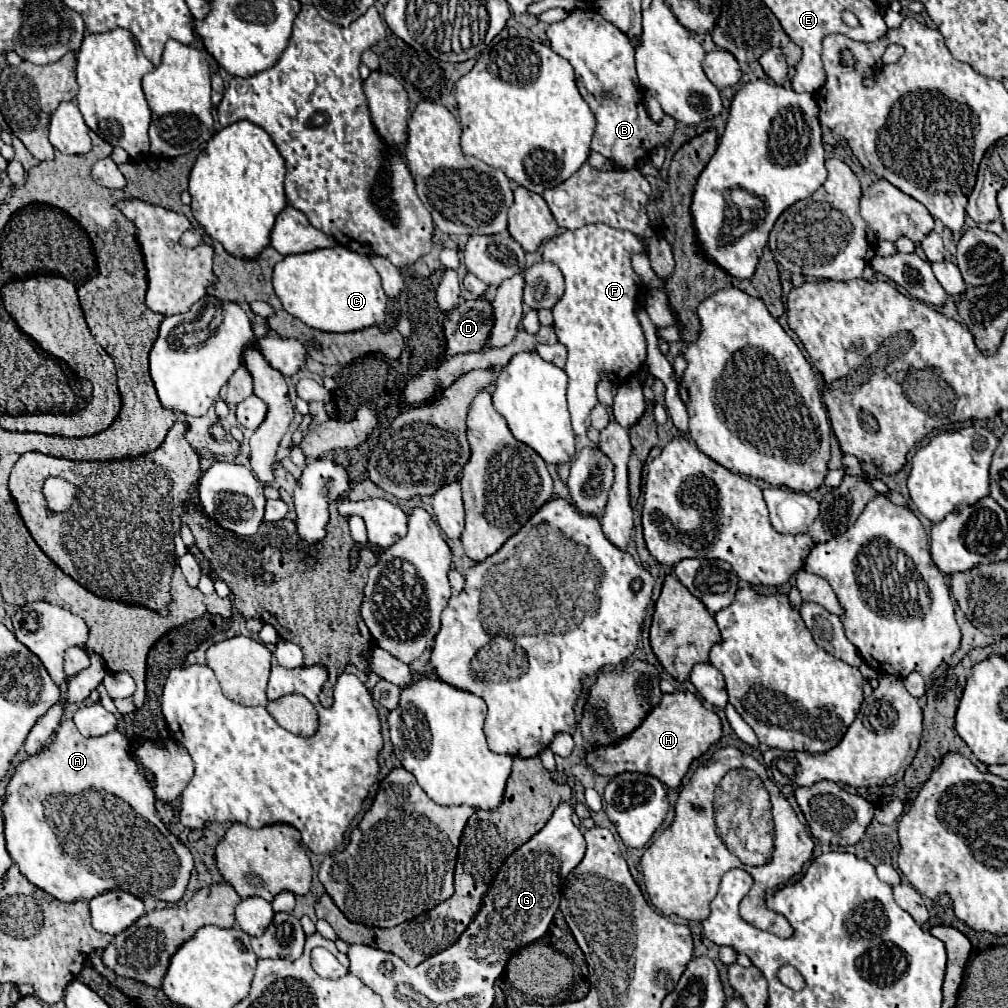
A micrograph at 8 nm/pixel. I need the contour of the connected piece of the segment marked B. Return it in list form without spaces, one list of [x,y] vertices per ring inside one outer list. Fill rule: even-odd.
[[[573,15],[565,21],[549,25],[547,37],[551,49],[573,65],[579,89],[595,113],[597,127],[593,133],[591,151],[601,153],[615,165],[635,169],[637,163],[645,161],[655,147],[671,141],[675,121],[665,115],[661,125],[657,125],[643,105],[643,89],[635,77],[635,49],[631,47],[627,35],[601,17],[587,19]]]

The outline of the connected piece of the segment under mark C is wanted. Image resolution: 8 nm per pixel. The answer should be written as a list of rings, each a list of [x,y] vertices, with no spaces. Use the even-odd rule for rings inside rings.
[[[347,247],[287,255],[275,265],[272,285],[287,313],[319,331],[349,333],[385,321],[387,297],[379,273],[367,255],[359,255]]]

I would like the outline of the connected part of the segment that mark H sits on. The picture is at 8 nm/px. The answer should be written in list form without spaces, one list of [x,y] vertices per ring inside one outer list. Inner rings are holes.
[[[675,691],[663,695],[659,707],[655,707],[627,739],[619,745],[599,747],[589,745],[585,755],[587,767],[603,777],[615,777],[625,771],[637,771],[645,775],[653,775],[663,781],[667,787],[679,787],[685,777],[689,765],[701,757],[711,745],[721,739],[721,719],[715,711],[707,709],[703,701],[689,691]]]

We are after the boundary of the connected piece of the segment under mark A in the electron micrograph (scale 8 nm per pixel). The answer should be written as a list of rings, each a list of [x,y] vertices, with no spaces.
[[[71,719],[63,721],[57,729],[55,739],[37,755],[27,757],[15,771],[13,779],[7,785],[7,797],[3,803],[3,817],[5,817],[5,839],[7,839],[7,851],[11,855],[11,859],[19,865],[21,873],[39,889],[43,889],[45,893],[53,895],[55,899],[63,901],[63,903],[73,903],[73,901],[89,901],[97,895],[101,895],[101,891],[113,891],[113,887],[121,887],[121,891],[129,891],[131,895],[137,895],[137,899],[159,899],[165,903],[179,903],[185,895],[191,871],[193,871],[193,857],[187,845],[181,845],[179,837],[175,837],[165,823],[157,817],[155,811],[155,793],[153,793],[153,773],[145,767],[141,767],[141,763],[137,763],[131,757],[131,743],[125,735],[121,735],[119,731],[111,731],[107,735],[101,737],[83,737],[79,733],[79,729],[75,727],[75,723]]]

